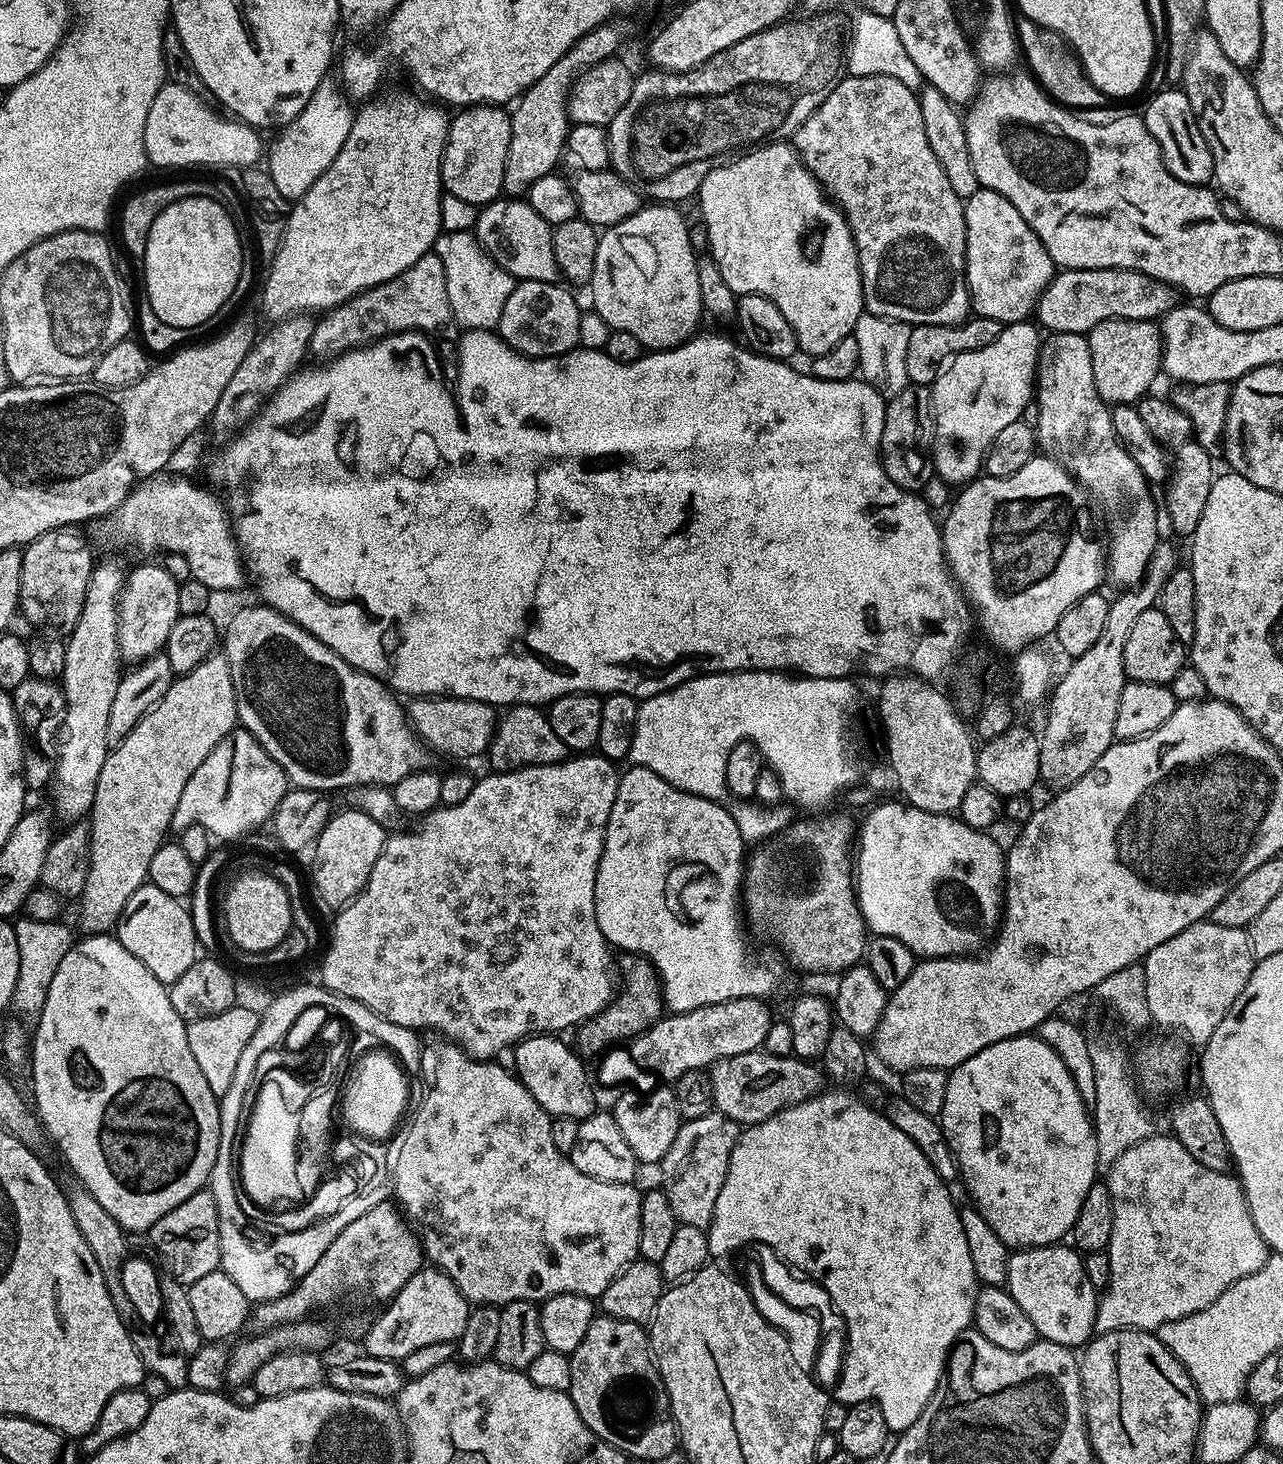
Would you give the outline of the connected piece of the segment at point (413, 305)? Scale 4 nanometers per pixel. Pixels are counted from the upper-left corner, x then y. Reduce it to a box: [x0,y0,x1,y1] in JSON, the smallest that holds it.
[308,251,451,362]

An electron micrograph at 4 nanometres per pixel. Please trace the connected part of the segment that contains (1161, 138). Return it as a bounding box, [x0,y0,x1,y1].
[1142,87,1213,185]

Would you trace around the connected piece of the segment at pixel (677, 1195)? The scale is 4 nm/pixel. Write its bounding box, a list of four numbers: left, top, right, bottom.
[658,1110,741,1230]

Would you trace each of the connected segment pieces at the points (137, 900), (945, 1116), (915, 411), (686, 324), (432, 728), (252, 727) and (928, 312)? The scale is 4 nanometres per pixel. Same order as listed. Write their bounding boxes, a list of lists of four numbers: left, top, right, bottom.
[[114,882,198,986],[939,1034,1098,1250],[880,383,934,493],[590,202,705,350],[406,696,498,756],[222,602,414,794],[794,75,970,326]]

